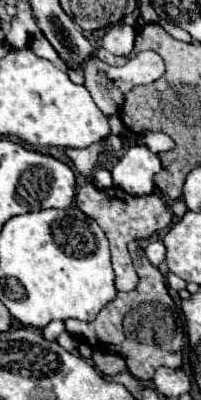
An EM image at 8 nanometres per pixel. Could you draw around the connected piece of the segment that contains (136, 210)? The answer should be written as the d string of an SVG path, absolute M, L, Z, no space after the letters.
M86 182L78 194L76 194L76 206L90 218L98 222L98 226L104 230L108 242L110 242L110 252L112 252L112 268L116 272L116 288L118 290L132 290L138 284L138 276L134 270L134 264L128 256L128 242L130 240L146 240L154 232L166 228L172 222L172 214L162 198L156 194L148 196L130 196L118 188L110 190L98 190L92 182Z

